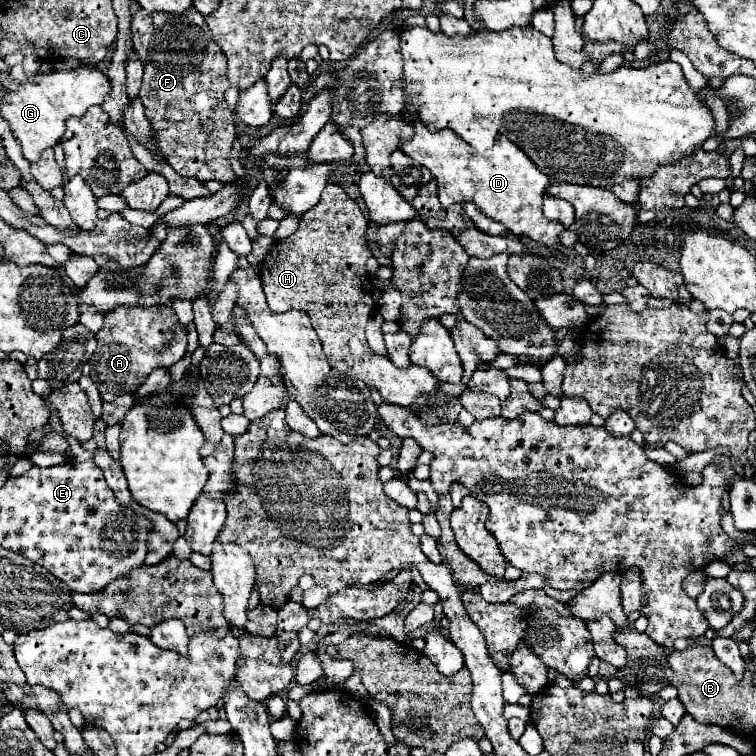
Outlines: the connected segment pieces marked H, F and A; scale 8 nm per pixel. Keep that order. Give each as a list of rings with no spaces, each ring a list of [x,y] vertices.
[[[336,183],[324,187],[316,207],[302,215],[298,229],[286,239],[274,241],[260,265],[260,279],[272,311],[284,313],[302,309],[310,315],[324,353],[340,373],[364,381],[376,389],[386,403],[408,407],[420,395],[438,387],[436,377],[426,367],[398,369],[388,357],[374,353],[364,335],[370,315],[376,311],[372,283],[366,273],[366,259],[372,257],[366,245],[368,221],[360,207]]]
[[[190,7],[186,15],[170,15],[170,13],[146,13],[138,9],[132,19],[132,41],[134,51],[138,53],[144,65],[144,77],[140,85],[140,99],[144,103],[146,119],[150,119],[152,127],[158,133],[158,145],[166,155],[166,161],[176,169],[182,177],[194,177],[200,183],[210,179],[222,183],[234,183],[238,177],[230,167],[230,151],[236,139],[232,111],[224,101],[224,93],[230,87],[226,77],[226,57],[220,47],[210,39],[210,29],[204,23],[200,11]]]
[[[116,307],[114,311],[108,311],[104,315],[104,325],[96,333],[98,347],[92,353],[88,365],[90,365],[90,379],[96,383],[100,395],[104,401],[112,401],[118,395],[134,393],[146,377],[158,369],[158,367],[170,367],[176,361],[180,361],[186,355],[186,331],[178,323],[178,317],[174,315],[172,307]]]

